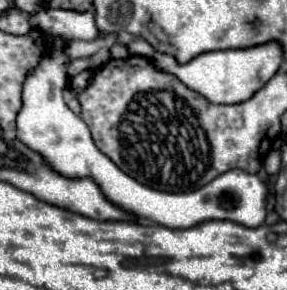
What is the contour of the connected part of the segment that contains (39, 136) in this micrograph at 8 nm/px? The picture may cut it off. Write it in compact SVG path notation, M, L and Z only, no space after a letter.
M64 48L54 50L52 54L42 58L42 62L26 78L22 92L22 100L26 102L16 118L18 140L28 144L28 148L32 148L34 152L40 152L40 156L44 156L44 160L48 160L48 164L52 164L56 172L72 178L92 176L108 202L116 204L118 208L140 220L148 220L166 228L192 228L206 220L236 220L238 224L244 224L248 228L256 228L264 222L268 188L258 174L248 174L242 170L224 172L224 176L216 176L216 180L208 182L204 188L180 194L148 188L124 174L106 154L96 148L84 120L66 106L64 88L68 80L68 62L70 58L66 56Z

